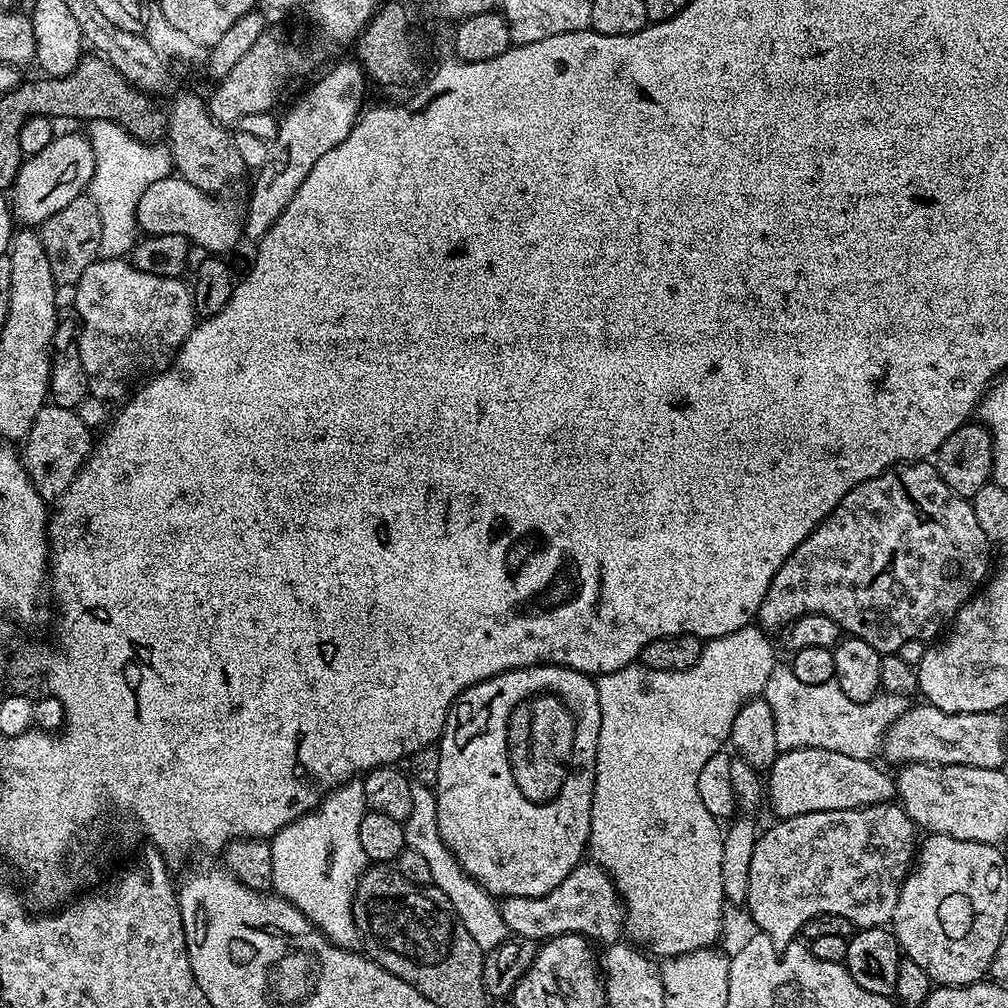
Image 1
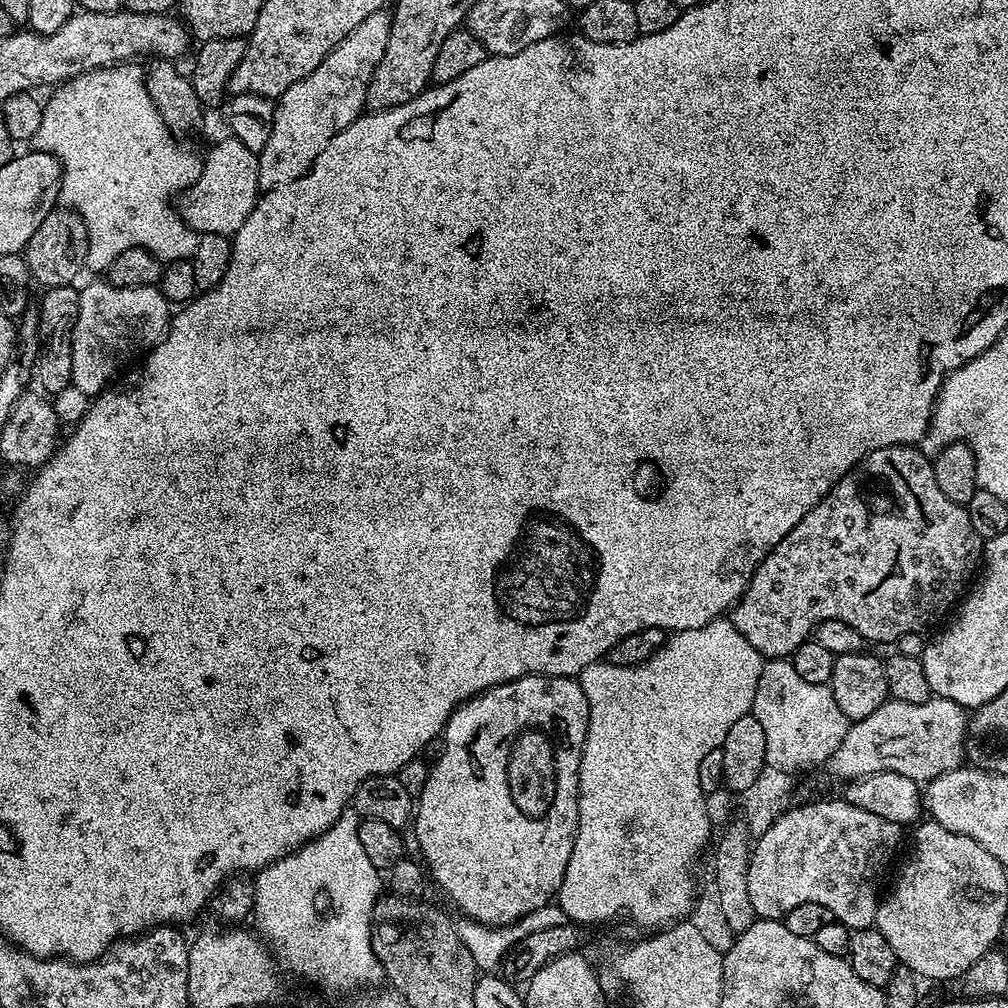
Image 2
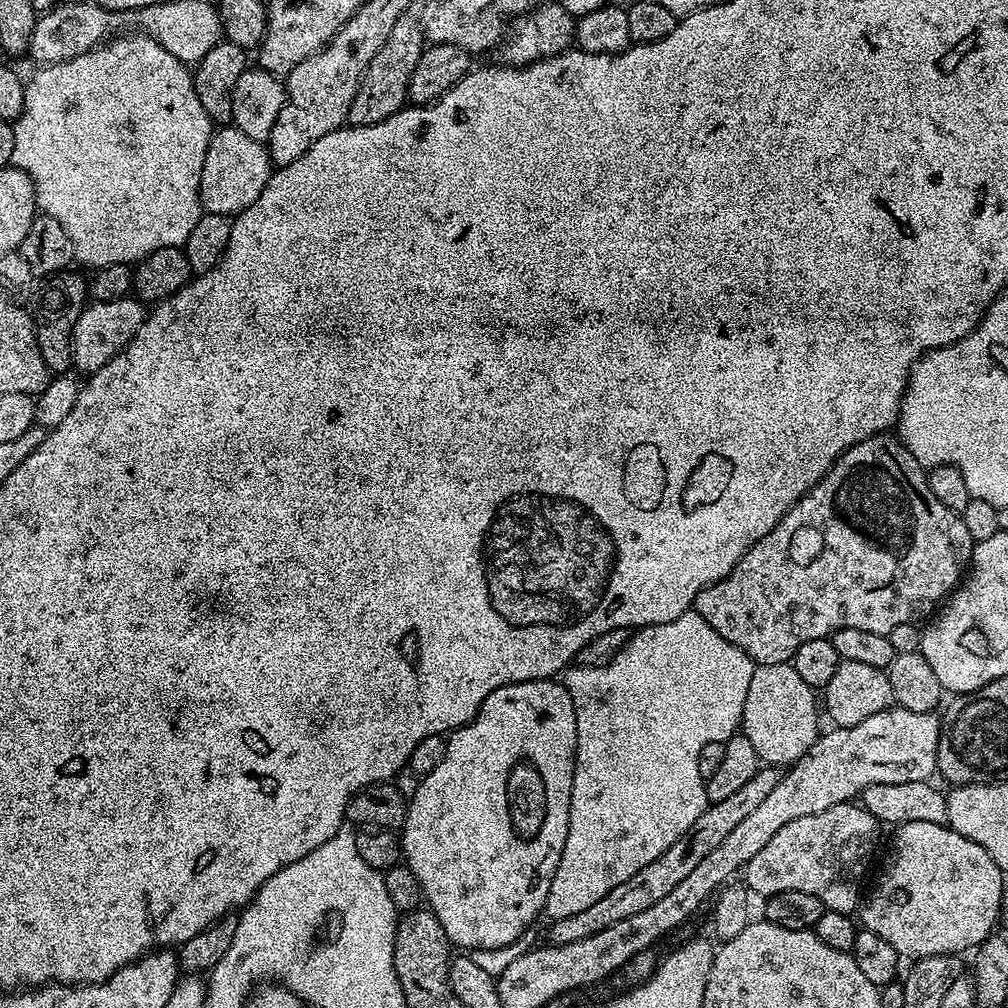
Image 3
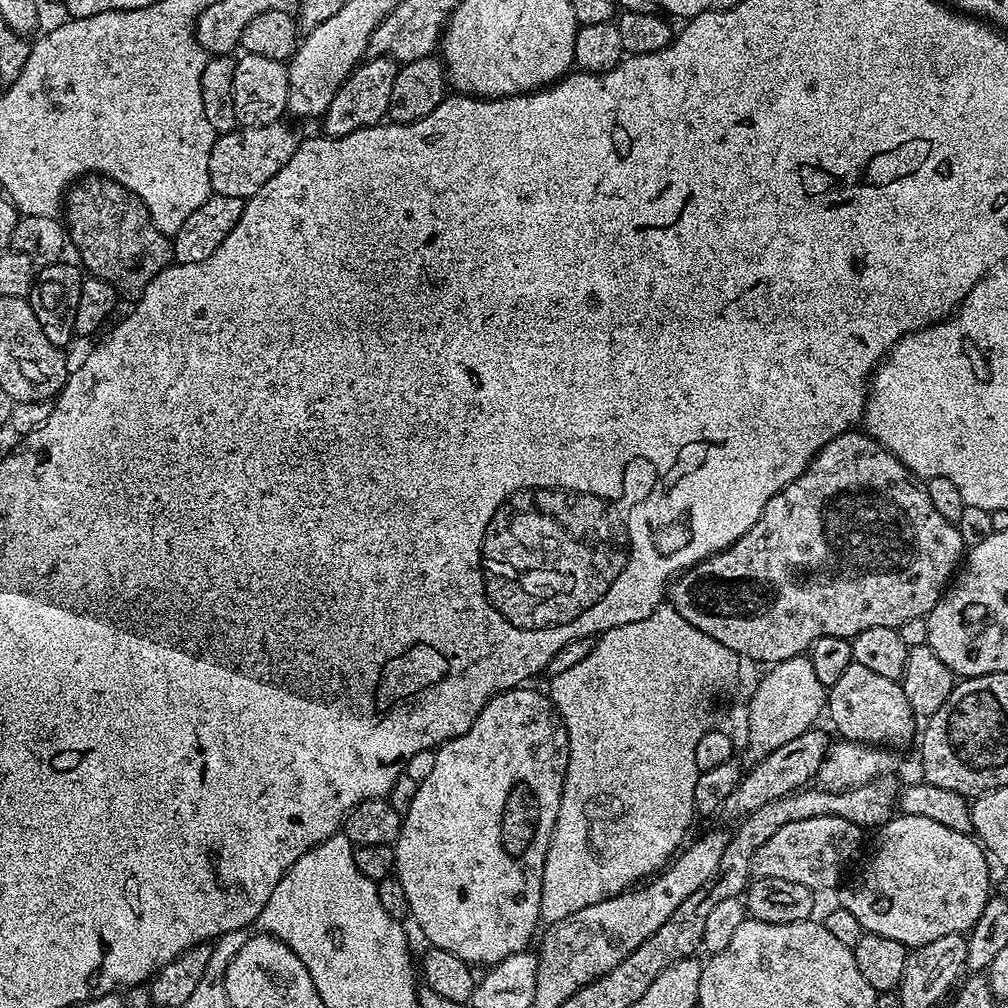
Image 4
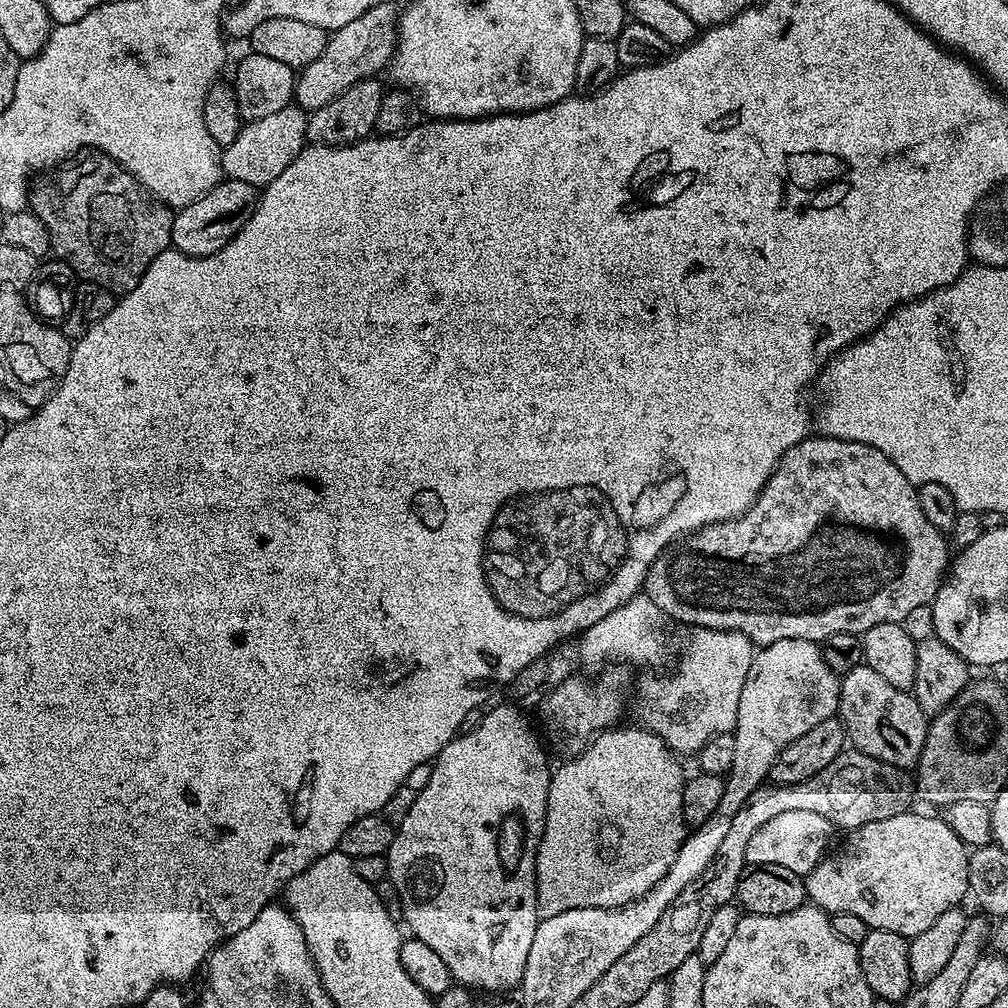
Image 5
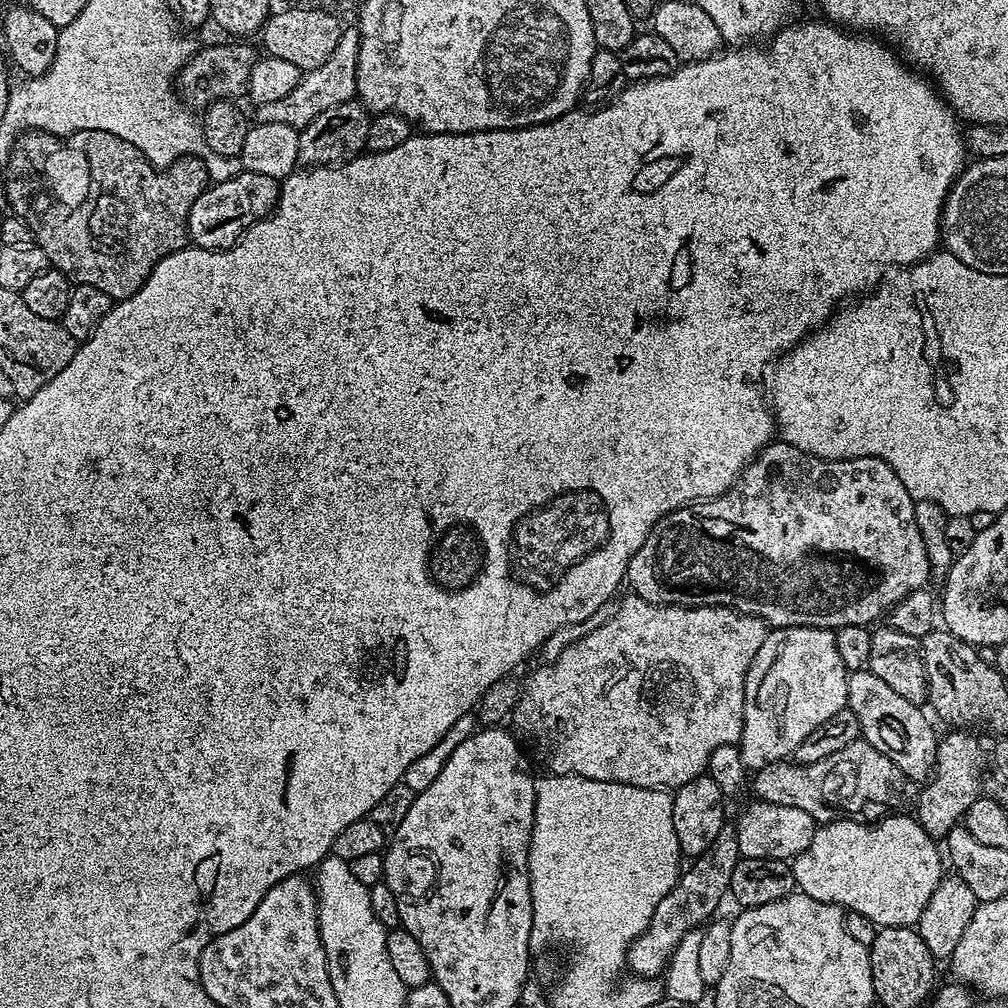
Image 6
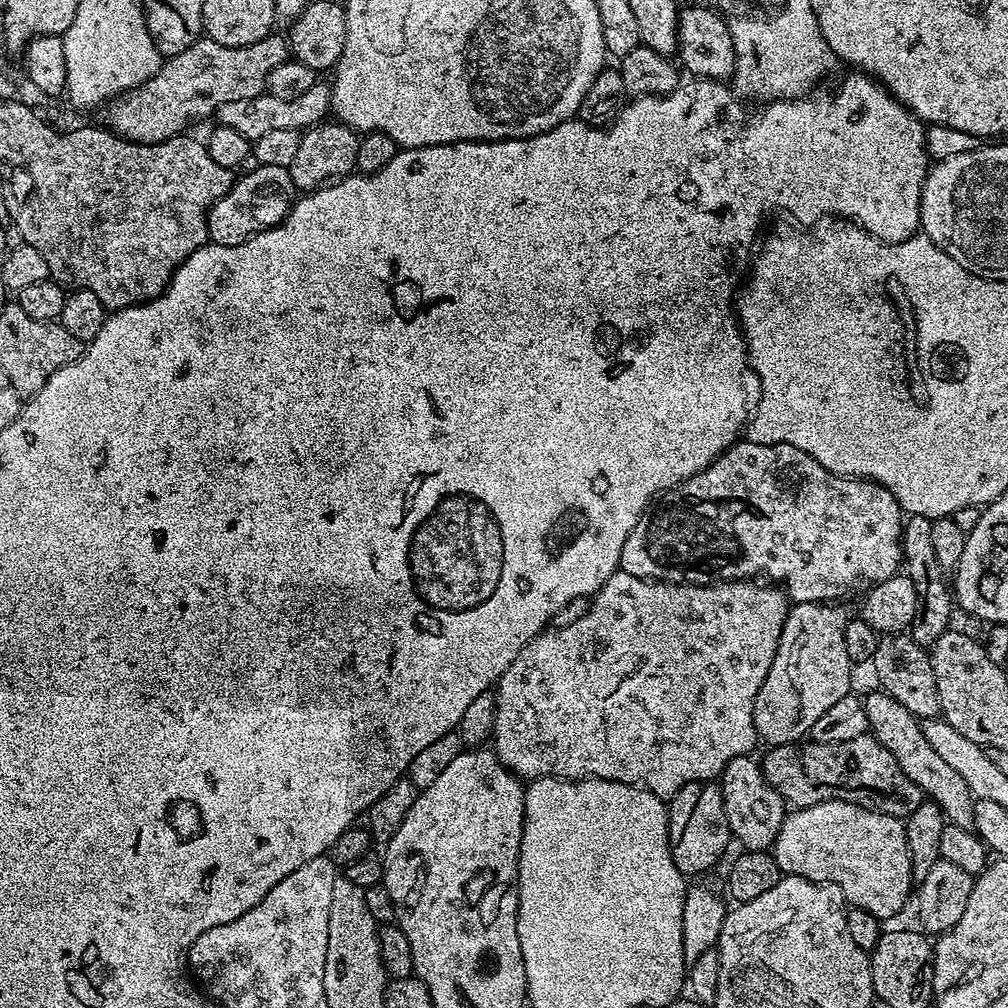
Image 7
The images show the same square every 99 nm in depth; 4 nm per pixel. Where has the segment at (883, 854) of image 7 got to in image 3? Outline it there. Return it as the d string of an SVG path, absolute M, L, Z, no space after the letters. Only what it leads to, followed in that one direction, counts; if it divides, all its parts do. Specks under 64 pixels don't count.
M906 822L899 825L895 829L896 837L892 840L892 861L884 868L884 873L880 876L880 881L872 888L872 893L863 897L862 903L858 909L858 920L867 931L878 934L878 938L882 938L885 942L890 942L890 946L894 946L894 950L901 958L912 956L913 961L922 958L930 958L931 956L955 956L964 954L964 951L975 950L993 935L994 929L997 927L1000 919L1000 903L1002 902L1002 894L1006 891L1005 873L1001 872L1000 867L994 862L994 858L990 858L990 854L986 854L986 850L982 850L982 846L978 846L978 842L974 842L970 838L966 838L962 834L958 834L949 828L947 824L935 824L934 822Z

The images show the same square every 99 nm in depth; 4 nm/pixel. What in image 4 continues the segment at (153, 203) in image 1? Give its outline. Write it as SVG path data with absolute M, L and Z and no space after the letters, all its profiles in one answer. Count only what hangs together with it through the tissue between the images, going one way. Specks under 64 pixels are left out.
M284 122L258 126L257 128L237 127L235 132L217 135L210 150L210 186L213 193L226 198L245 201L249 196L258 194L290 158L294 158L298 135Z

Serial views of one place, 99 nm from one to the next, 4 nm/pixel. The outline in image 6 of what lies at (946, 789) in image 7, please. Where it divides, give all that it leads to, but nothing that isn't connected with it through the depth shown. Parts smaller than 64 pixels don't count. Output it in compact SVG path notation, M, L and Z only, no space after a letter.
M861 670L848 677L848 707L854 710L854 718L858 718L861 737L874 750L886 754L902 774L917 782L927 781L932 775L932 767L936 764L936 745L938 732L932 729L928 721L929 713L914 702L906 702L891 686L886 686L878 674Z

